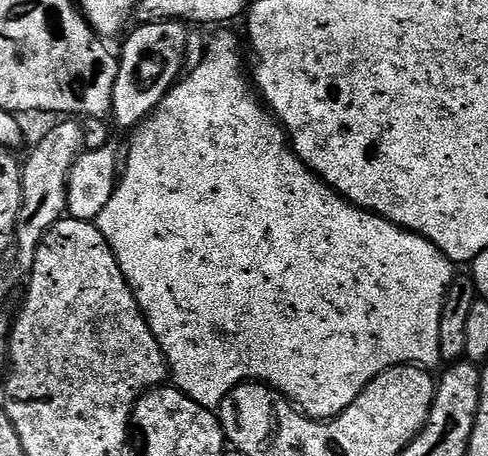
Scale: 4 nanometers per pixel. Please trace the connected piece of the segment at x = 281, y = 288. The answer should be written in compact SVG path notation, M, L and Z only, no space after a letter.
M219 34L211 49L206 51L205 58L187 77L178 80L153 114L132 130L129 154L124 154L123 170L116 182L116 189L95 220L163 351L172 384L195 403L212 410L220 406L221 400L236 385L270 385L288 397L302 413L319 421L328 421L351 407L358 395L376 377L383 375L385 369L419 365L423 369L436 370L436 365L442 364L439 319L443 315L443 299L455 280L454 262L418 233L401 229L376 213L368 213L350 204L297 158L285 130L266 112L262 102L245 90L245 81L241 78L241 45L231 34Z

